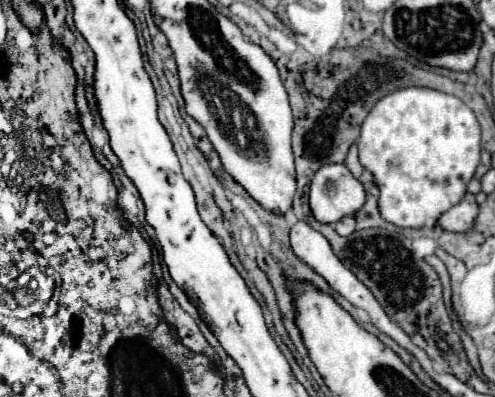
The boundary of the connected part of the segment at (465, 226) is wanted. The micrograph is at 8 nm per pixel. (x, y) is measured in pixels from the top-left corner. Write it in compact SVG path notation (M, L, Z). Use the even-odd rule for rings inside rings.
M465 194L465 198L457 206L447 210L439 218L439 226L447 232L469 232L475 224L477 214L479 214L479 206L475 202L475 196Z

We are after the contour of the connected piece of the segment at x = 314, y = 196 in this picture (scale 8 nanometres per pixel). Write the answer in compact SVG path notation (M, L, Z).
M327 164L313 176L309 204L317 222L333 224L365 204L365 190L347 166Z

